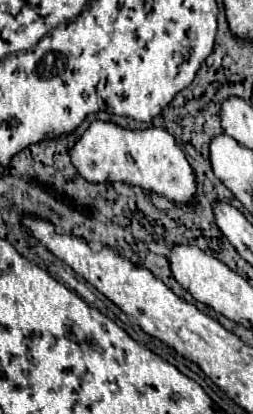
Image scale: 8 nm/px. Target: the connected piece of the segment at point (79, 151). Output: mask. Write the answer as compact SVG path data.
M93 121L77 145L71 149L71 161L89 183L127 183L163 195L177 205L193 205L197 193L195 173L181 147L165 129L123 129L113 123Z

